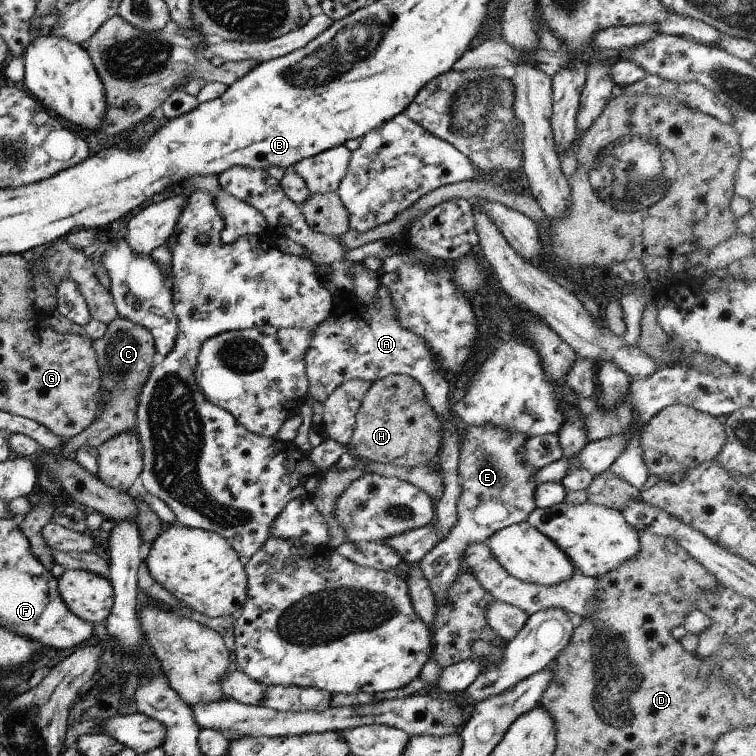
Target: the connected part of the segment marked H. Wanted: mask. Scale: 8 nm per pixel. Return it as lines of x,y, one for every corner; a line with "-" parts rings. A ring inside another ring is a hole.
408,375
374,381
355,416
349,448
362,459
413,467
433,464
441,446
441,424
428,404
422,385

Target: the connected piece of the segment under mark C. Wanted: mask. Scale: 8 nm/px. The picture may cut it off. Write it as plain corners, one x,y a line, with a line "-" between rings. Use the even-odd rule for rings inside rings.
120,316
108,323
102,338
93,340
93,347
101,372
100,408
97,410
94,422
88,428
65,442
58,455
67,459
74,459
78,447
97,448
109,438
136,430
137,400
151,373
152,357
156,354
152,333
143,326

